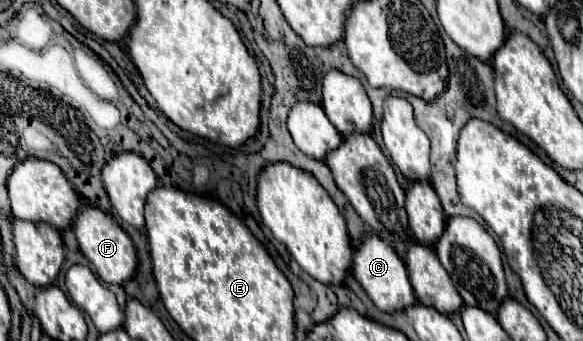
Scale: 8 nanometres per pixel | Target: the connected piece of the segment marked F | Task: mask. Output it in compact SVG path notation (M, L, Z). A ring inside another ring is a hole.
M92 205L82 207L78 211L74 223L72 223L72 229L74 229L74 235L78 239L82 255L94 265L96 273L100 275L100 279L104 283L118 283L120 285L120 283L124 283L126 279L130 279L134 275L136 263L138 263L134 243L122 231L122 227L118 223L114 223L112 217L106 215L102 209L96 209Z

